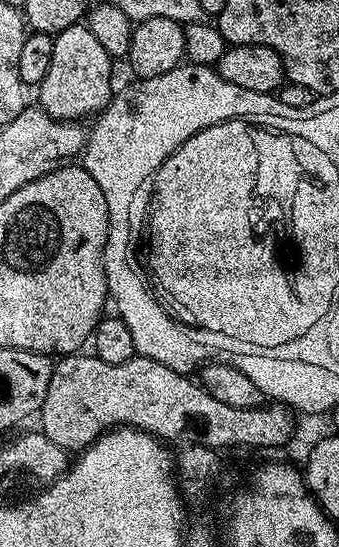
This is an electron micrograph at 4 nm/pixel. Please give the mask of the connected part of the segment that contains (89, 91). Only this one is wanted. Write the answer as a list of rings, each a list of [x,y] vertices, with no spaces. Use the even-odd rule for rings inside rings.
[[[84,23],[72,24],[67,30],[53,36],[55,50],[51,53],[51,67],[47,78],[36,89],[39,106],[56,120],[80,121],[81,116],[92,117],[104,112],[115,95],[113,88],[114,61],[95,39],[95,34]]]

